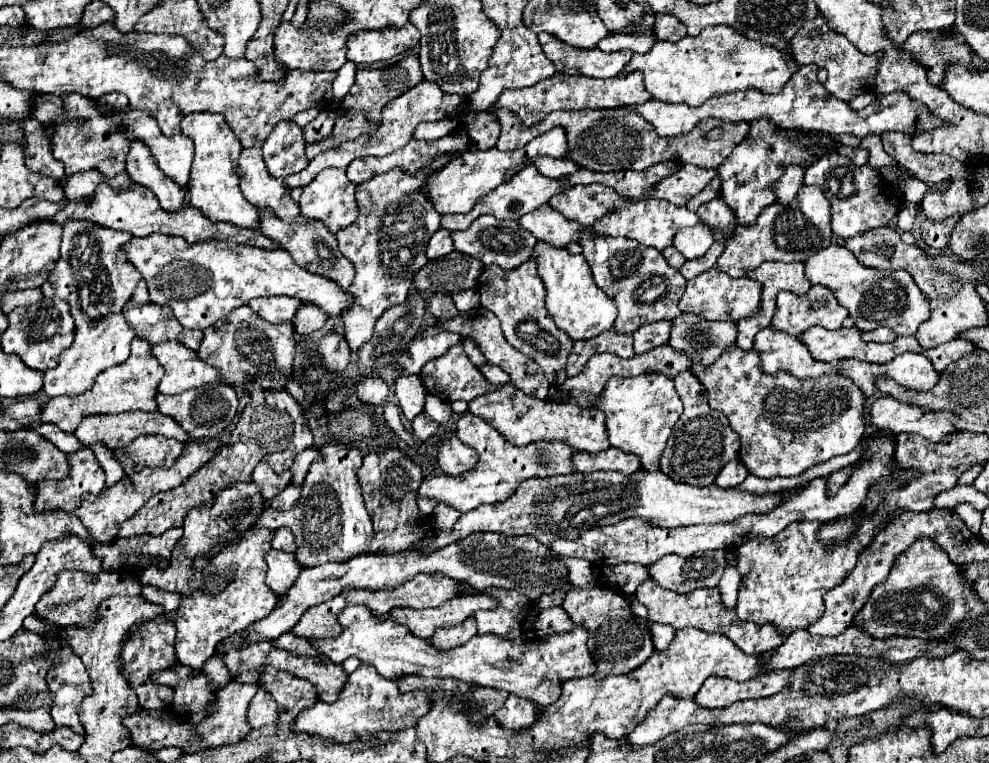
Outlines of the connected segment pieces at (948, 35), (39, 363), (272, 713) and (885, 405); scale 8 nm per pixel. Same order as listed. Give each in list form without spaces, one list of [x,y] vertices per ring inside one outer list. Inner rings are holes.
[[[953,26],[937,32],[913,32],[901,50],[915,50],[915,58],[927,70],[927,80],[933,86],[939,86],[945,62],[971,64],[969,46]]]
[[[43,298],[33,306],[17,306],[7,318],[9,328],[1,336],[1,348],[5,352],[17,354],[29,368],[41,372],[55,368],[59,362],[59,354],[73,344],[75,324],[69,314],[69,304],[59,298]]]
[[[259,686],[255,698],[249,704],[249,714],[247,714],[249,726],[255,730],[269,726],[271,722],[277,722],[277,702],[275,698],[269,698],[267,690],[263,686]]]
[[[879,398],[869,406],[869,420],[877,430],[893,434],[919,434],[931,442],[939,442],[945,434],[955,432],[951,414],[933,414],[931,410],[917,410],[917,406],[901,404],[895,398]]]

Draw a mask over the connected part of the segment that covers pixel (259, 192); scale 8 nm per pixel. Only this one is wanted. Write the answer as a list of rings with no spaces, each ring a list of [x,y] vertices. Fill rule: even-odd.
[[[245,148],[241,150],[239,164],[239,186],[243,196],[253,206],[269,206],[275,216],[283,222],[295,222],[299,216],[299,204],[291,200],[289,188],[285,188],[281,178],[273,178],[265,170],[265,162],[261,156],[261,148]]]

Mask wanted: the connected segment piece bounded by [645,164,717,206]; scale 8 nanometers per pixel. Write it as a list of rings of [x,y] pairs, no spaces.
[[[683,164],[677,168],[675,174],[669,174],[667,178],[663,178],[655,186],[651,186],[645,192],[645,198],[673,200],[675,204],[685,206],[695,194],[699,194],[711,182],[711,178],[715,178],[715,174],[717,174],[717,170],[705,170],[699,166]]]

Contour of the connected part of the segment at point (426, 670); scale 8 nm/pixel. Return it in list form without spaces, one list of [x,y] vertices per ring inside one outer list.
[[[353,604],[345,608],[339,614],[339,620],[343,626],[341,636],[325,642],[313,642],[313,646],[337,664],[349,656],[355,656],[389,680],[395,680],[401,674],[457,678],[463,682],[521,694],[521,698],[533,698],[533,702],[549,706],[559,698],[561,682],[571,678],[587,678],[595,672],[595,662],[585,646],[587,634],[581,626],[575,626],[565,634],[537,634],[537,630],[531,630],[517,640],[497,638],[495,634],[475,636],[453,650],[441,652],[427,640],[413,636],[403,624],[397,624],[391,618],[379,622],[365,606]]]

